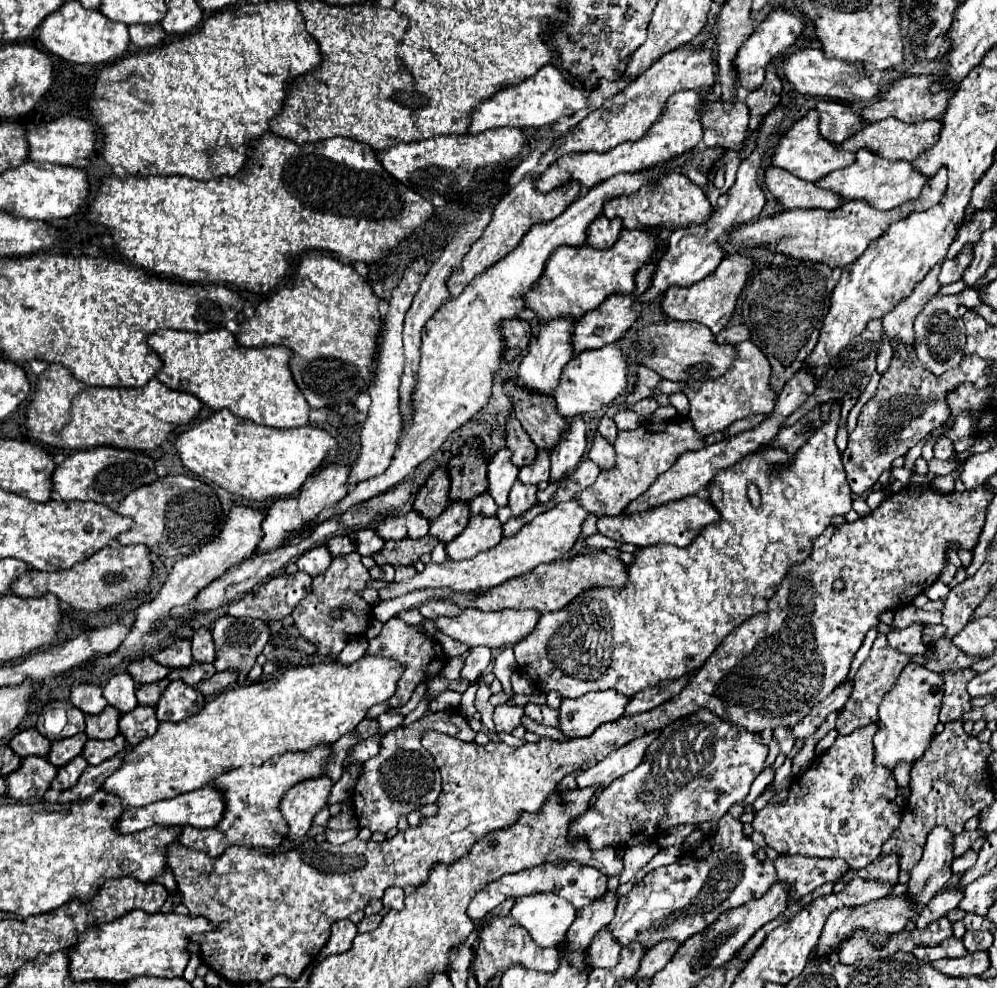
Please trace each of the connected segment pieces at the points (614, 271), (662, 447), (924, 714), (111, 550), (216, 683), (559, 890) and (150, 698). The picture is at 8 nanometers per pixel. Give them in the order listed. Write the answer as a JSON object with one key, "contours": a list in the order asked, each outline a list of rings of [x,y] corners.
{"contours":[[[[622,229],[616,245],[610,249],[594,249],[590,245],[558,247],[546,261],[538,283],[522,297],[524,307],[530,309],[540,321],[556,319],[562,315],[580,319],[584,313],[596,309],[610,293],[632,293],[638,269],[650,261],[652,253],[656,253],[656,257],[662,257],[664,249],[664,241],[640,229]]],[[[644,421],[636,431],[618,431],[614,441],[616,465],[610,471],[600,471],[596,483],[592,483],[574,499],[582,503],[582,507],[586,507],[586,511],[592,515],[618,515],[634,499],[638,499],[638,495],[648,491],[658,475],[674,465],[678,455],[684,451],[696,451],[700,447],[704,447],[704,437],[694,431],[690,421]]],[[[908,663],[902,669],[896,685],[884,695],[878,707],[880,721],[878,733],[874,735],[874,749],[876,749],[874,761],[878,765],[894,769],[898,761],[914,763],[916,759],[920,759],[932,741],[934,727],[938,725],[942,697],[944,697],[942,675],[928,671],[918,663]]],[[[118,545],[118,547],[104,547],[102,551],[96,551],[94,557],[78,561],[74,567],[64,571],[54,571],[54,573],[28,571],[26,575],[20,575],[18,581],[14,581],[10,593],[18,597],[40,597],[44,593],[52,593],[60,601],[72,605],[78,611],[100,613],[148,589],[150,575],[152,575],[152,563],[148,559],[148,549],[144,545],[126,545],[126,547]]],[[[220,671],[220,673],[214,673],[210,679],[200,681],[200,683],[196,685],[196,689],[198,689],[204,697],[212,697],[212,695],[224,691],[226,687],[234,685],[234,683],[236,683],[236,677],[238,677],[236,671]]],[[[564,861],[546,862],[538,867],[524,869],[520,873],[504,875],[502,879],[498,879],[494,883],[488,883],[482,891],[478,891],[478,895],[474,895],[474,899],[470,901],[470,907],[468,907],[466,913],[470,915],[470,919],[482,921],[484,915],[488,915],[494,907],[498,907],[508,897],[522,897],[522,895],[542,893],[542,891],[552,891],[552,893],[568,899],[576,909],[580,909],[586,903],[592,903],[594,899],[598,899],[602,895],[602,891],[607,891],[607,880],[608,878],[597,869],[578,865],[575,861],[570,863]]],[[[158,683],[140,685],[140,687],[136,689],[136,699],[138,699],[140,705],[152,705],[152,707],[154,707],[154,705],[158,703],[160,695],[162,695],[162,689],[160,689]]]]}

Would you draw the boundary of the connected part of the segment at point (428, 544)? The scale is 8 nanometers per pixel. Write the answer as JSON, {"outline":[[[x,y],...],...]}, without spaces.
{"outline":[[[426,535],[422,539],[398,539],[398,541],[386,541],[382,551],[378,555],[372,555],[372,559],[378,565],[414,565],[422,553],[430,553],[436,547],[438,539],[432,535]]]}

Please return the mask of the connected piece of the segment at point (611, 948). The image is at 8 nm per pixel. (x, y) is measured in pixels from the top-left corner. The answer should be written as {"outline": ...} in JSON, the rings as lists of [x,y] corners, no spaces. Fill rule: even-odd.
{"outline":[[[606,927],[602,931],[598,931],[598,937],[594,937],[594,943],[588,947],[590,951],[590,967],[606,967],[612,969],[618,963],[618,955],[620,955],[622,945],[612,939],[610,931],[606,931]]]}

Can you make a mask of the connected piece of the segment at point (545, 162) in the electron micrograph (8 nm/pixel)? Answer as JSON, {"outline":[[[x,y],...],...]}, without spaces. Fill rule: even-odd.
{"outline":[[[678,47],[678,49],[662,55],[662,59],[658,59],[650,69],[642,71],[642,75],[634,77],[624,89],[620,89],[616,95],[606,99],[600,109],[592,111],[572,131],[558,137],[554,141],[552,149],[540,159],[538,167],[542,167],[542,171],[546,171],[550,163],[554,163],[558,157],[562,157],[566,153],[574,153],[574,151],[604,153],[624,141],[640,139],[648,131],[648,127],[662,115],[662,109],[672,93],[684,91],[684,89],[696,91],[702,87],[712,87],[714,85],[712,77],[714,77],[712,51],[704,51],[700,47],[696,47],[696,49]]]}

